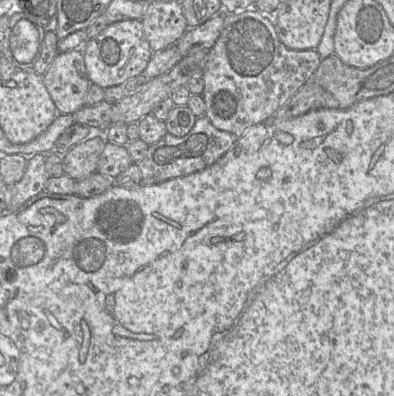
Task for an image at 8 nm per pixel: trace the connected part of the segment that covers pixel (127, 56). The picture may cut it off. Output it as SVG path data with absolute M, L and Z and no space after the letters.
M139 19L109 24L100 34L89 38L80 49L84 54L89 79L101 88L120 85L129 78L141 74L146 69L153 53Z

